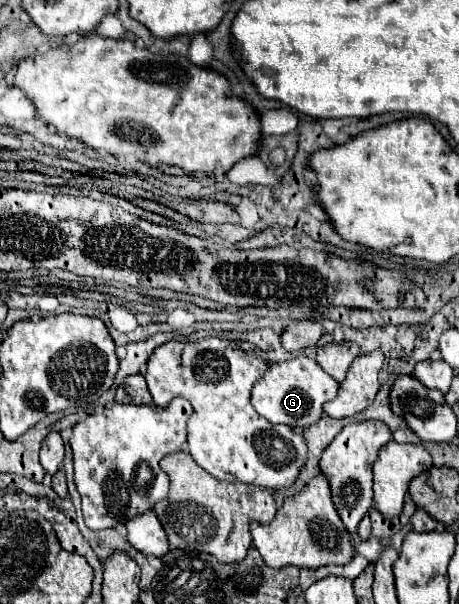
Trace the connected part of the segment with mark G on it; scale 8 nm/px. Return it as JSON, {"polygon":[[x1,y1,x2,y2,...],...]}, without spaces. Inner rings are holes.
{"polygon":[[299,355,295,359,269,365,265,375,251,389,251,405,257,409,257,413,267,417,269,423,283,423,303,429,323,415,323,403,333,399,337,395,337,389,339,383,327,375,317,365,317,361]]}

